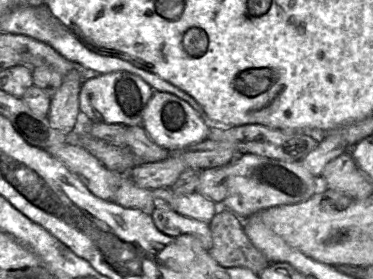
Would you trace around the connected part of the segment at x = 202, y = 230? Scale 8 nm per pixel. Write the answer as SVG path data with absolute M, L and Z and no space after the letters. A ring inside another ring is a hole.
M156 207L151 214L156 228L168 236L190 235L197 238L203 248L209 249L212 245L210 223L181 215L173 210Z

